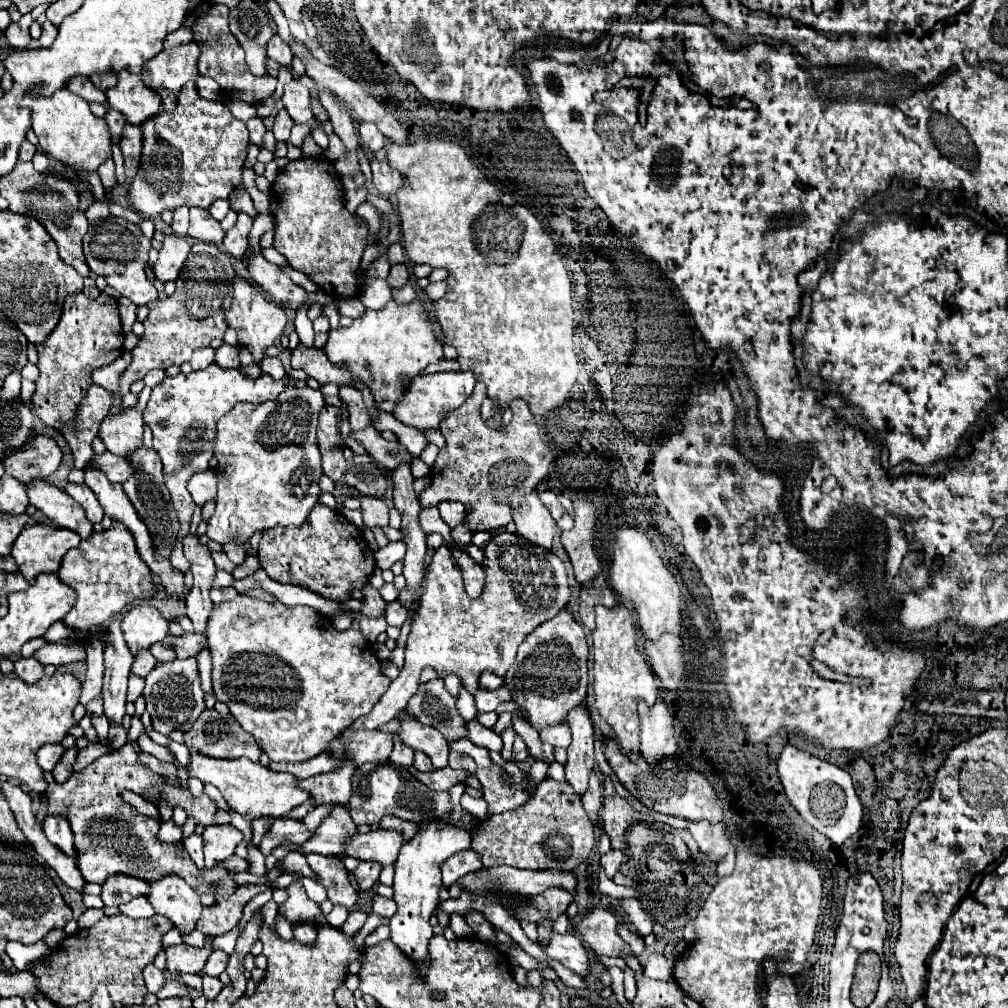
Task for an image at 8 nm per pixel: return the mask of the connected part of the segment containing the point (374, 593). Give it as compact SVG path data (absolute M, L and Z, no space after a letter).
M366 584L362 588L362 594L364 594L364 608L362 612L366 616L384 616L384 606L386 602L382 600L382 596L378 594L378 590L372 586L372 584Z

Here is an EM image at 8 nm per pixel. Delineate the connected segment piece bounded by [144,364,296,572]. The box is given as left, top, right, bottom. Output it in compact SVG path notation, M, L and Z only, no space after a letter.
M210 364L206 370L198 370L198 372L190 372L188 376L184 374L178 374L174 378L164 378L158 386L152 388L152 396L148 400L148 406L144 410L144 422L152 428L152 434L154 434L154 450L160 454L162 458L162 464L164 464L164 482L166 482L166 488L170 492L170 498L172 498L172 504L178 512L178 522L180 522L180 534L176 538L176 544L172 548L172 554L170 554L170 562L172 566L176 566L180 572L186 572L190 568L188 560L184 558L182 554L182 538L190 532L190 520L192 520L192 512L196 508L196 504L192 502L192 496L188 494L188 478L198 472L194 466L194 460L198 458L200 454L200 448L202 448L202 470L208 470L208 462L210 458L214 456L214 434L216 434L216 420L220 420L228 410L232 410L238 402L266 402L266 400L276 400L276 396L284 390L284 388L290 388L290 382L296 382L294 378L286 376L282 380L272 380L268 374L260 374L258 378L246 378L240 374L240 370L224 370L216 364Z

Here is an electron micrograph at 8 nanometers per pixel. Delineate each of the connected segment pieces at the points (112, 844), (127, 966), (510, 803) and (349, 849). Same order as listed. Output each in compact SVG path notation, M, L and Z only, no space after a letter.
M124 744L114 754L100 756L94 760L88 768L82 772L74 772L70 780L64 784L52 782L46 788L46 810L50 816L58 816L64 808L68 808L68 820L74 832L74 846L78 852L78 868L86 882L102 884L108 874L120 872L120 874L132 874L136 878L142 878L146 882L156 880L164 874L176 874L184 878L198 894L212 892L216 896L228 896L236 888L232 878L224 878L218 888L204 886L196 878L196 864L190 860L186 852L178 854L174 844L158 842L156 834L160 828L160 820L154 820L150 816L144 816L136 812L130 804L126 804L120 798L122 790L132 790L140 796L144 796L152 786L160 784L158 774L144 768L138 762L138 744Z
M124 914L118 916L104 916L100 922L96 922L92 928L88 930L78 930L74 936L66 936L62 940L62 944L56 948L56 952L50 956L50 960L44 960L38 968L34 968L32 972L36 976L40 976L40 990L46 994L46 998L50 998L54 1004L58 1006L76 1006L80 1002L86 1002L92 998L96 984L106 982L108 984L108 992L112 996L114 1002L120 1002L124 1006L132 1006L132 1004L142 1004L146 988L144 988L144 980L142 980L142 970L144 966L148 966L154 956L160 952L160 944L162 944L162 936L172 928L172 922L164 916L154 914L152 918L128 918Z
M462 738L460 742L450 742L450 748L456 748L460 754L468 754L476 762L476 778L482 784L484 800L488 802L488 816L514 810L528 800L528 788L512 780L512 784L502 782L502 768L490 760L490 752L478 746L472 746L470 740Z
M370 830L366 834L358 832L346 840L344 852L346 856L354 856L358 860L374 860L388 866L396 862L402 842L402 836L392 830Z

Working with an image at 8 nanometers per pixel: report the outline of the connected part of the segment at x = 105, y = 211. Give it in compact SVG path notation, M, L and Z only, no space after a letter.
M90 206L88 210L86 210L86 217L90 224L92 224L92 220L94 218L108 218L110 216L110 206Z

